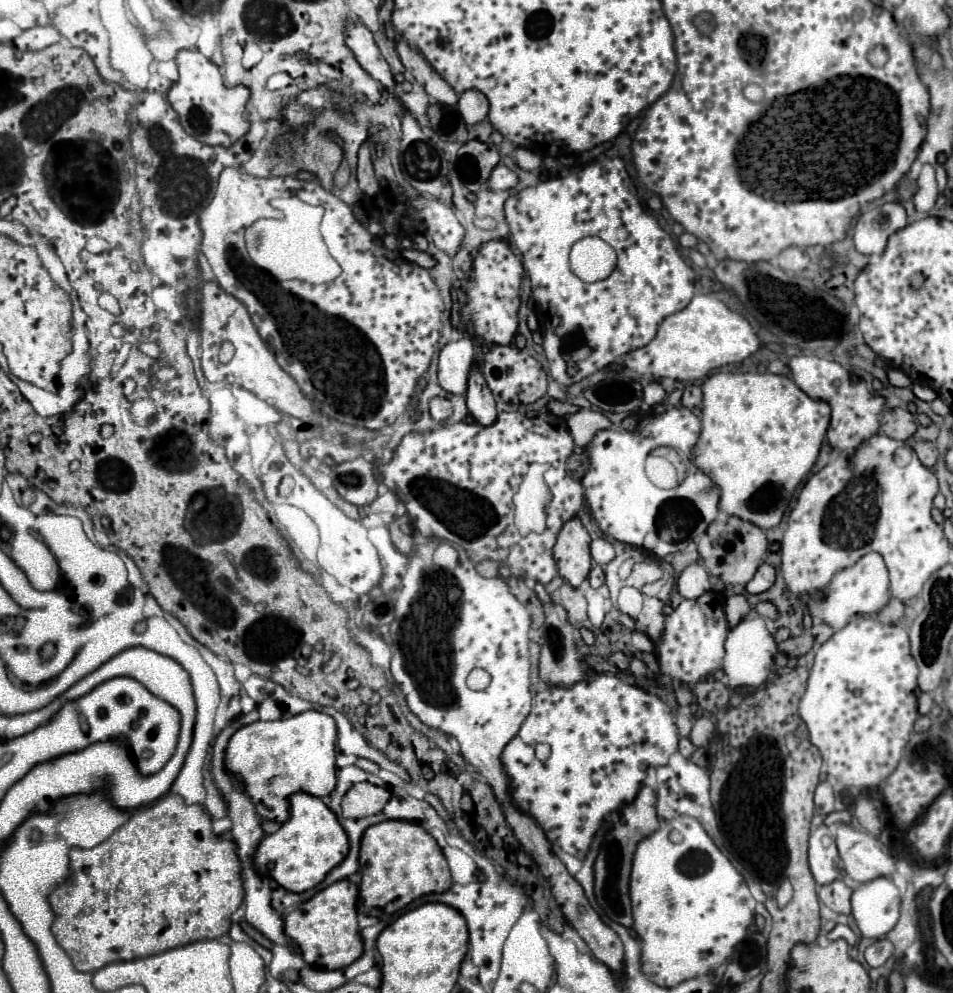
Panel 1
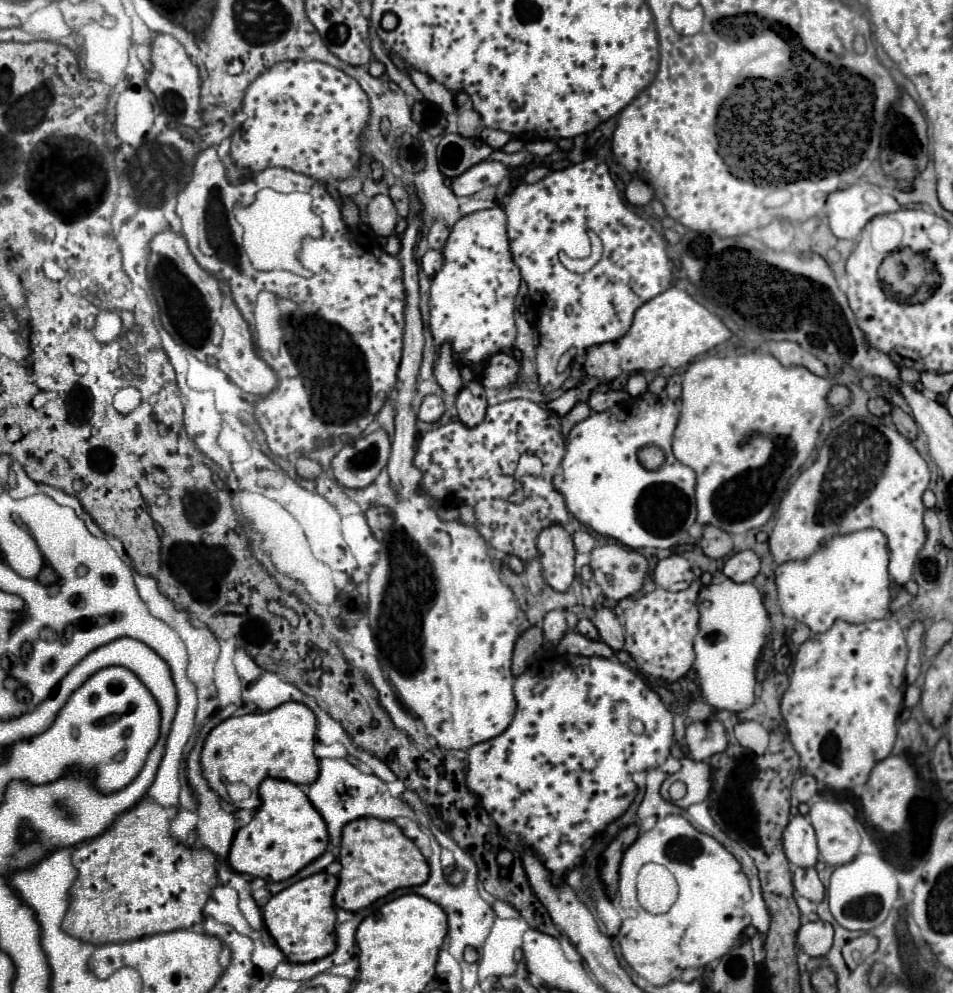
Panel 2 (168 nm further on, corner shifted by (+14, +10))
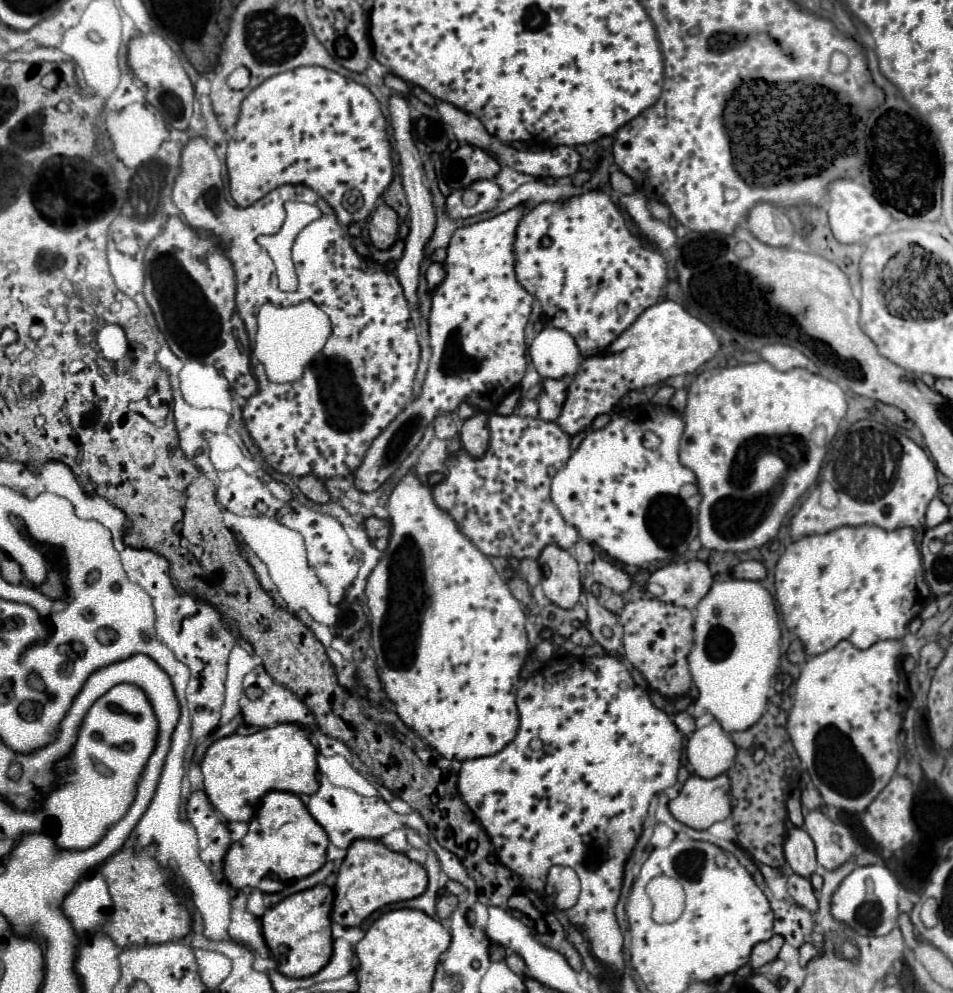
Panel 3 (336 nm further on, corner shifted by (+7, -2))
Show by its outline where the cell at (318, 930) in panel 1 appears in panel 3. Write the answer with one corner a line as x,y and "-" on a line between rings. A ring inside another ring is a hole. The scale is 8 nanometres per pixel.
315,885
291,897
285,897
281,903
273,905
263,917
263,937
277,961
277,967
287,977
311,977
319,973
331,959
333,937
331,937
331,903
333,889
329,885

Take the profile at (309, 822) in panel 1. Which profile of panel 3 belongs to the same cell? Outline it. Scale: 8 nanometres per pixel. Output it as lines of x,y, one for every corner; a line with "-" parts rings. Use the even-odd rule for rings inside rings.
269,791
261,799
261,807
257,807
257,813
249,823
247,835
239,843
233,843
229,847
225,855
225,877
229,885
235,889
251,887
263,893
279,893
283,891
283,883
297,881
319,871
327,861
327,847
329,847
327,833
323,831
323,827
319,827
319,823
315,823
315,819
311,817
311,813
297,795
285,791

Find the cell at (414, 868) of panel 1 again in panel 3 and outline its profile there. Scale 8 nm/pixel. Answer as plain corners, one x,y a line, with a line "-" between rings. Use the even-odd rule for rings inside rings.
357,839
347,849
347,857
337,873
331,919
343,927
357,927
385,905
419,897
427,889
427,881
427,871
405,853
391,851
375,839

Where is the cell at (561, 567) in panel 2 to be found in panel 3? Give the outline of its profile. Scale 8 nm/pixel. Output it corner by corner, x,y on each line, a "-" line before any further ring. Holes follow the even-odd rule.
547,545
539,557
539,563
551,569
541,583
545,595
555,605
571,609
581,595
581,573
575,557
557,545

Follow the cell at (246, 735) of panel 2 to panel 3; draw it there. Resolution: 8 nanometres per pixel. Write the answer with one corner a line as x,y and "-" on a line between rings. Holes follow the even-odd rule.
281,723
269,729
259,729
251,735
233,733
215,741
205,753
201,773
211,805
227,821
249,823
257,803
269,791
313,795
319,789
317,749
311,743
309,729
299,723

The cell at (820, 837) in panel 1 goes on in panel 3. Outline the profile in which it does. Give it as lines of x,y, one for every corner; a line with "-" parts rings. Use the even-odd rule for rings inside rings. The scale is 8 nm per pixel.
791,827
785,841
787,865
801,877
811,877
817,869
815,845
809,833
801,827

